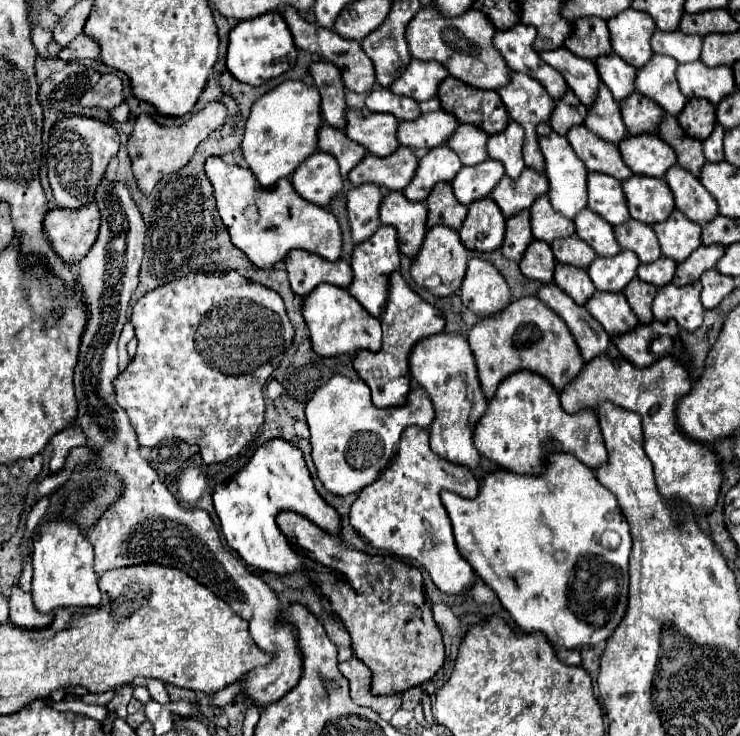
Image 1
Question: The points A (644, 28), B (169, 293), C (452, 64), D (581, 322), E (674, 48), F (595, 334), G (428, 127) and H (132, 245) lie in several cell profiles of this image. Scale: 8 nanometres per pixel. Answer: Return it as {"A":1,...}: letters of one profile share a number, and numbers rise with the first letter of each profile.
{"A":1,"B":2,"C":3,"D":4,"E":5,"F":4,"G":6,"H":7}

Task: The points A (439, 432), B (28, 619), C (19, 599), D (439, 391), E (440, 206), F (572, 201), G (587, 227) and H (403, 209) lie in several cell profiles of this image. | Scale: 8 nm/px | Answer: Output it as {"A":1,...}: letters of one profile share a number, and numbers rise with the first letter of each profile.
{"A":1,"B":2,"C":2,"D":1,"E":3,"F":4,"G":5,"H":6}

